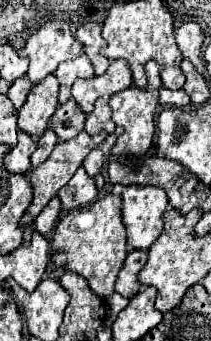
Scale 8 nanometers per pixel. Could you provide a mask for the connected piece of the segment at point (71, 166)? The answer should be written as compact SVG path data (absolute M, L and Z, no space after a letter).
M80 132L76 138L72 138L72 140L68 140L68 142L58 142L56 148L54 148L54 152L50 154L50 158L48 158L44 164L40 164L38 168L32 170L30 184L32 184L34 198L32 198L28 210L24 212L22 220L20 220L20 226L22 226L22 228L30 226L30 224L36 220L36 216L42 212L42 208L58 194L58 190L60 190L60 188L74 176L74 172L82 166L82 160L88 156L88 152L90 152L92 148L96 148L96 144L102 144L102 142L106 140L106 136L108 136L106 132L100 132L98 136L92 138L92 136L88 136L86 132Z

